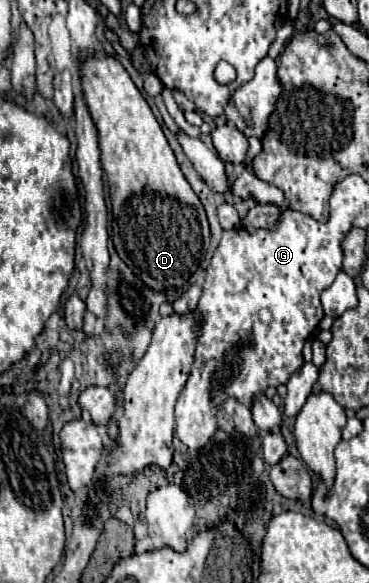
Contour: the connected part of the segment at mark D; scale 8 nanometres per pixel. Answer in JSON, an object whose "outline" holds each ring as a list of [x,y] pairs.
{"outline":[[[92,57],[82,65],[80,79],[82,79],[82,91],[90,115],[100,135],[100,151],[102,151],[100,161],[102,161],[102,169],[108,175],[110,201],[114,213],[112,219],[114,247],[120,259],[128,263],[128,267],[144,283],[144,287],[160,293],[172,291],[180,295],[184,285],[188,283],[188,277],[192,277],[194,271],[200,267],[200,261],[204,261],[206,251],[210,247],[210,227],[208,227],[206,211],[198,195],[192,191],[192,187],[188,187],[188,181],[184,179],[184,173],[178,167],[174,151],[170,149],[160,123],[156,121],[142,93],[132,83],[126,69],[114,57],[106,57],[106,59]]]}

